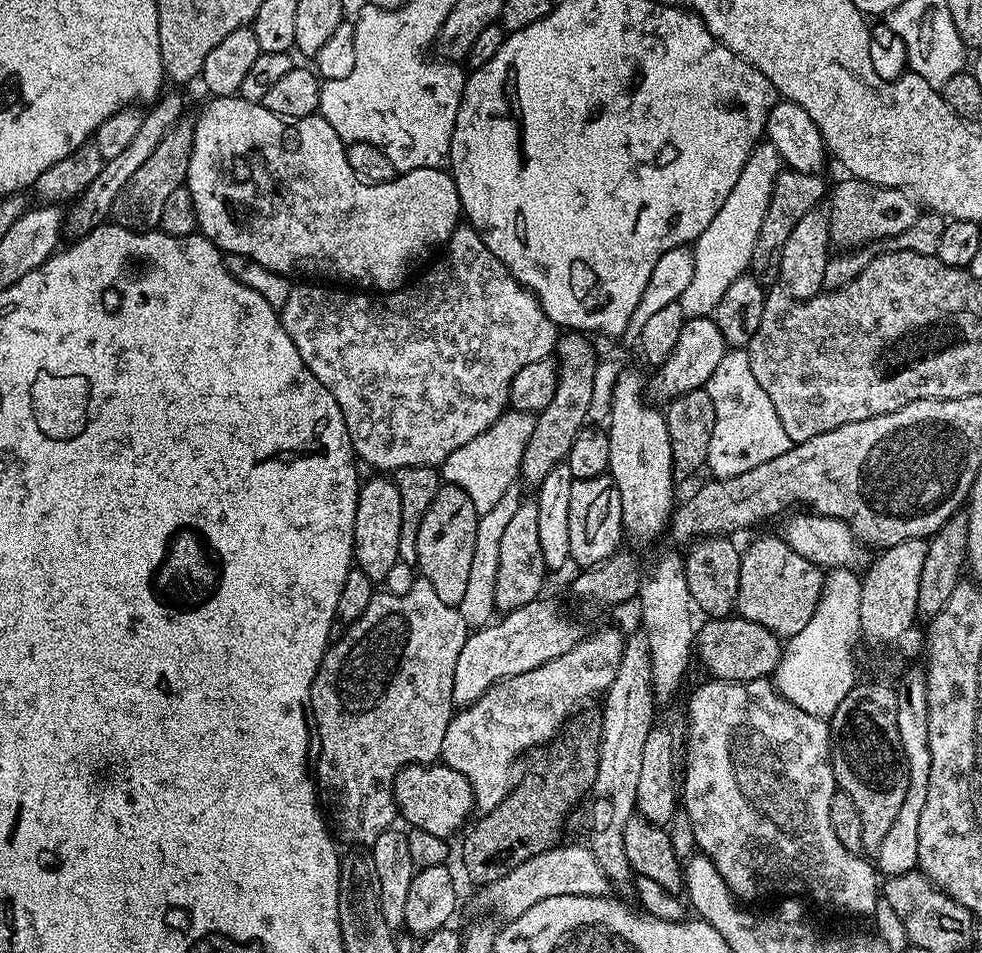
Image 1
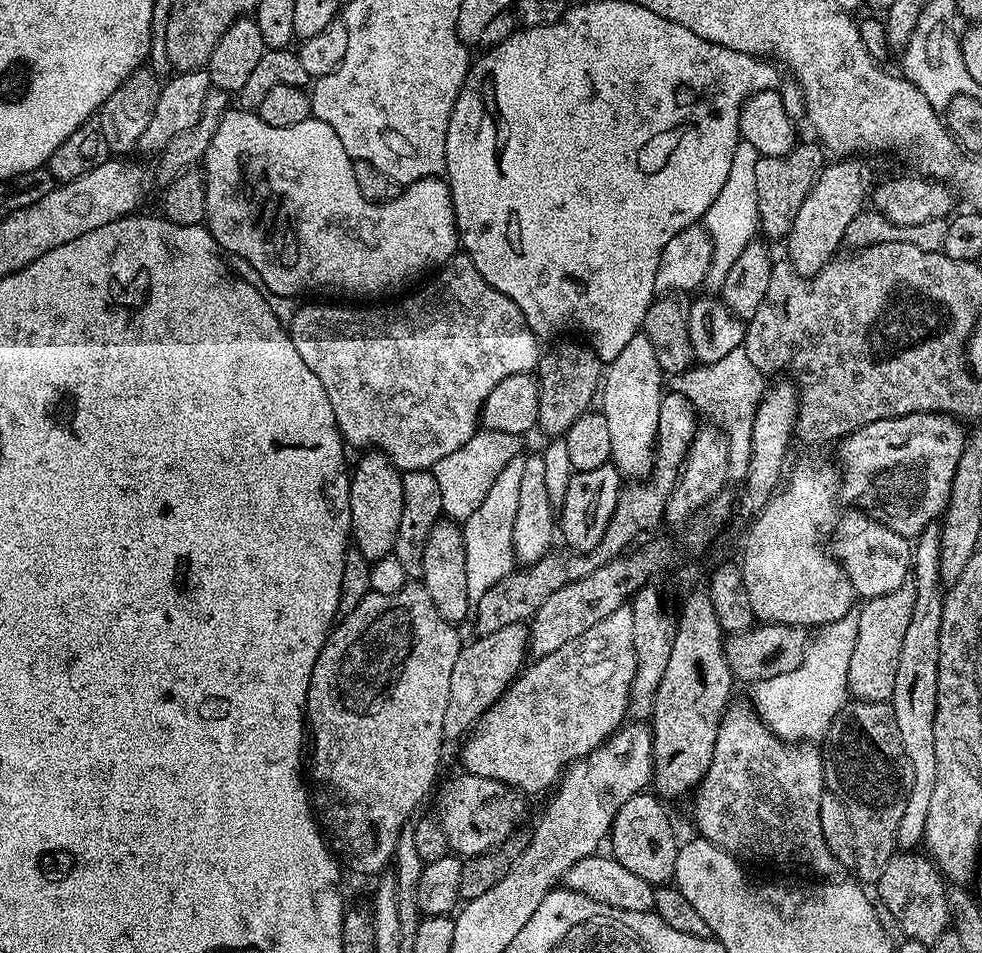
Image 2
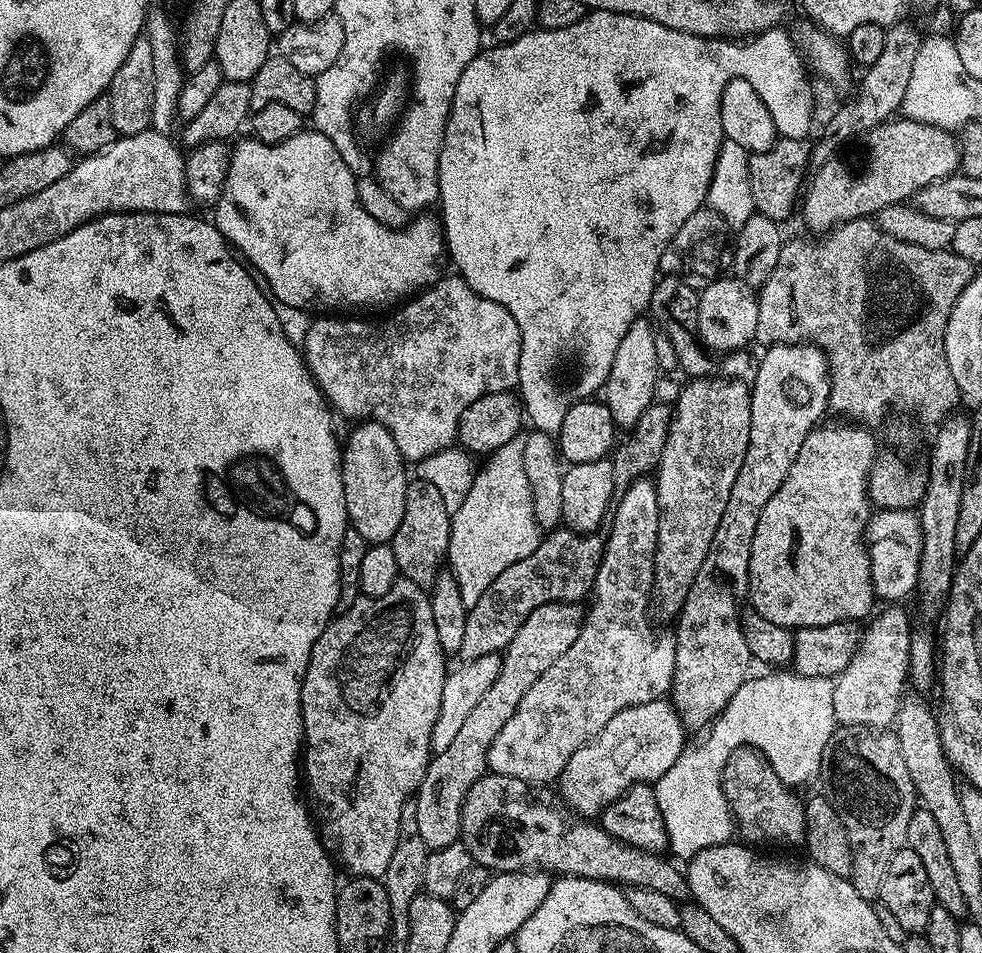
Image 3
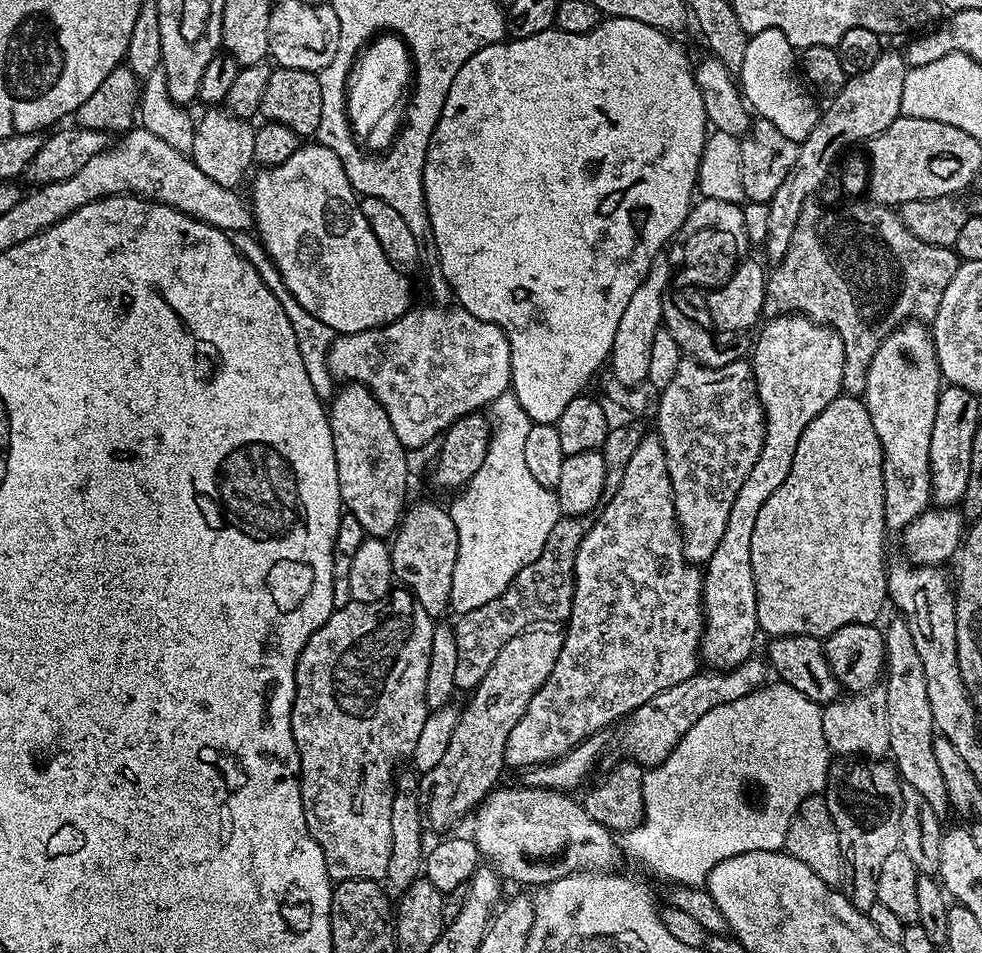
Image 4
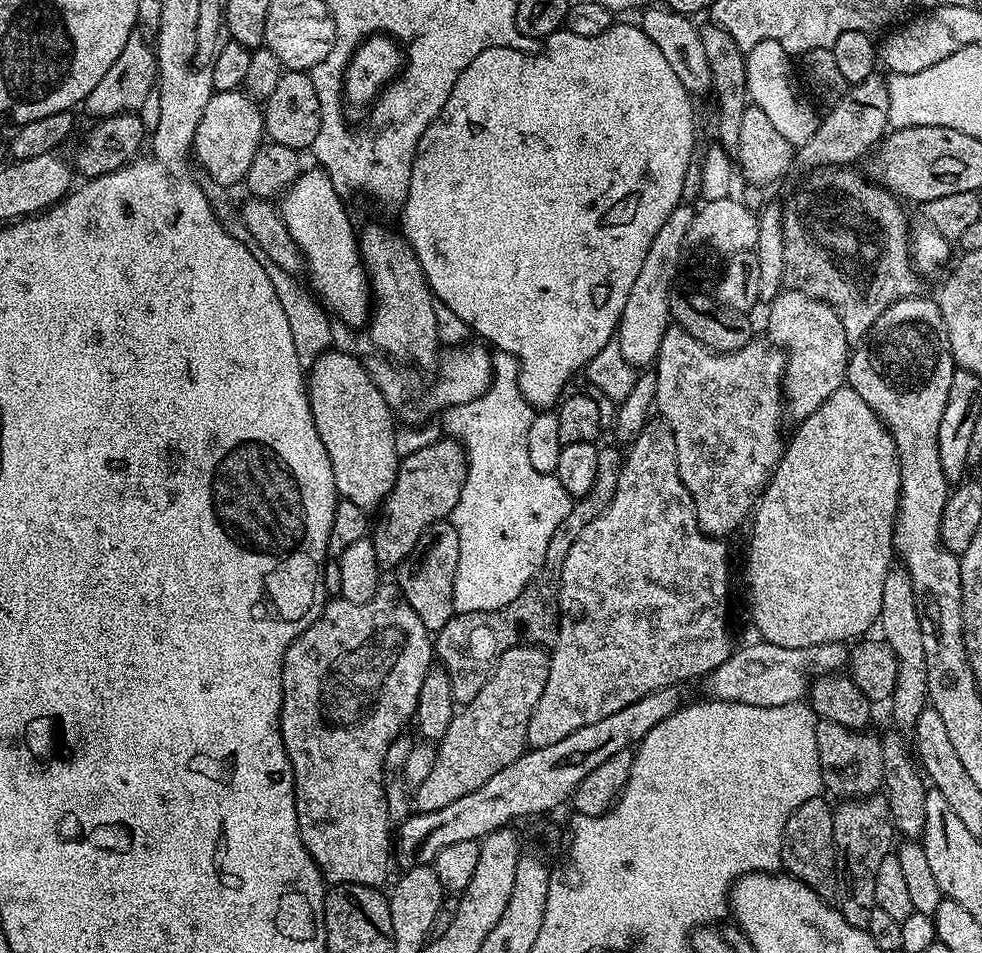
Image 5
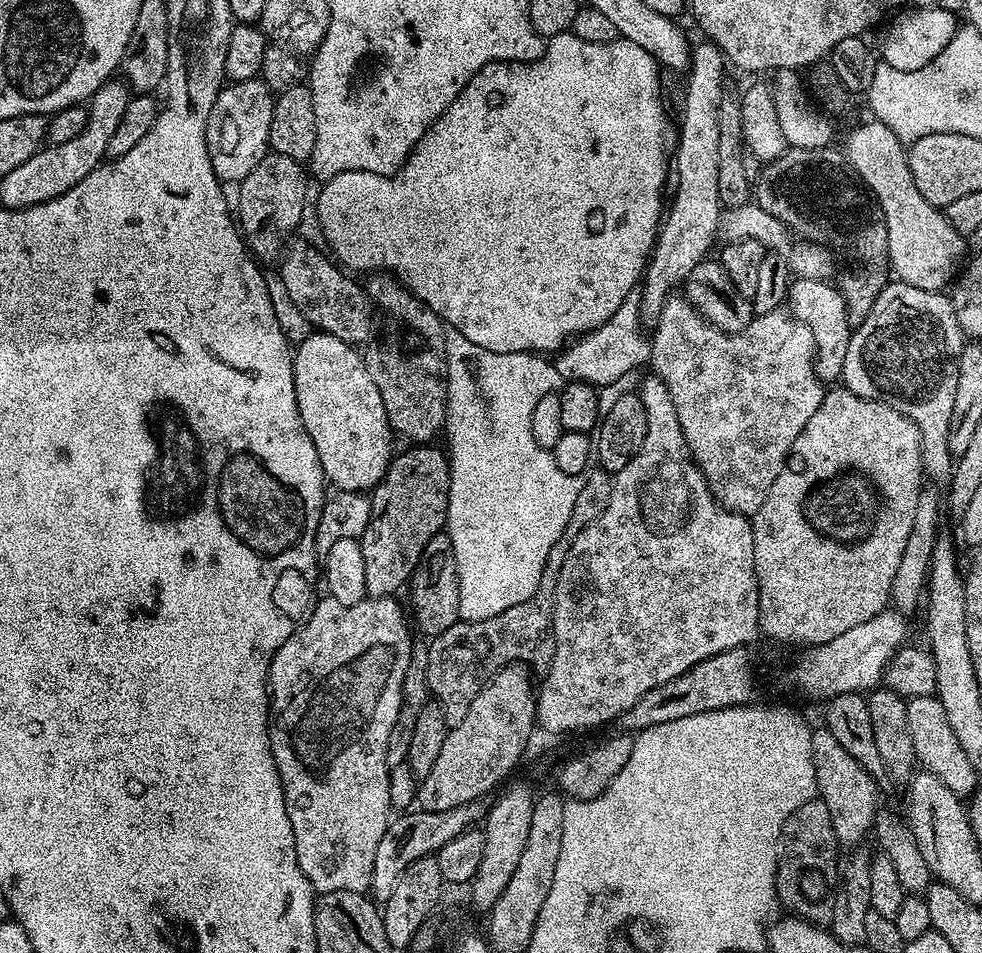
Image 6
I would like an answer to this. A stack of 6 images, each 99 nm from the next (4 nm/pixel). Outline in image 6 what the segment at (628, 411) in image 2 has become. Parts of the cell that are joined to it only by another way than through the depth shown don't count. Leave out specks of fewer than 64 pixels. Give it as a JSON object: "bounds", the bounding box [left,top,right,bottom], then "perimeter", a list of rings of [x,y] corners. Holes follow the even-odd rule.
{"bounds":[639,42,726,322],"perimeter":[[[703,42],[691,49],[690,71],[687,73],[688,85],[684,88],[684,113],[680,116],[680,141],[674,144],[674,184],[676,180],[676,197],[672,205],[667,205],[666,215],[656,233],[656,244],[652,247],[648,257],[647,267],[644,269],[642,283],[639,285],[640,314],[645,321],[655,322],[658,314],[662,314],[662,306],[673,295],[675,286],[683,285],[688,279],[690,270],[698,266],[709,255],[712,238],[716,238],[722,219],[722,205],[718,194],[718,106],[721,98],[726,94],[724,88],[724,68],[726,61],[723,52],[717,44]]]}

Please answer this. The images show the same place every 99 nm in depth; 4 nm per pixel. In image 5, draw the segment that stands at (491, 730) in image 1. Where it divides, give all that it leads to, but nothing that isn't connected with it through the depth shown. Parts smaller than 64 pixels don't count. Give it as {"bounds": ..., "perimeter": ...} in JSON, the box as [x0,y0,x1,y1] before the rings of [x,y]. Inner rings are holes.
{"bounds":[528,419,734,748],"perimeter":[[[649,419],[640,436],[627,449],[620,465],[618,490],[614,490],[614,502],[582,534],[578,534],[578,542],[570,546],[570,554],[566,554],[566,562],[560,571],[560,628],[558,638],[550,652],[550,678],[546,678],[546,690],[542,690],[542,698],[538,698],[538,706],[534,706],[534,714],[530,714],[528,723],[528,748],[551,746],[553,742],[562,742],[566,734],[574,734],[574,730],[582,730],[582,726],[590,726],[590,722],[598,722],[598,718],[606,718],[606,714],[614,714],[622,710],[622,706],[630,706],[630,702],[638,702],[638,698],[646,698],[654,690],[662,690],[671,684],[689,682],[697,676],[703,678],[712,672],[734,651],[732,636],[728,633],[728,591],[732,588],[732,564],[728,561],[728,548],[723,539],[707,536],[700,528],[694,510],[694,502],[690,498],[690,490],[678,478],[678,458],[674,446],[674,434],[663,419]]]}

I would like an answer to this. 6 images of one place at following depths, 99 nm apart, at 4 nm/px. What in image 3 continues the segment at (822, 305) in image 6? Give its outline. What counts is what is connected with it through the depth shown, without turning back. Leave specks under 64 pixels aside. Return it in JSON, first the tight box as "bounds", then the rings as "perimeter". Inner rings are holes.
{"bounds":[670,342,829,730],"perimeter":[[[801,342],[774,344],[765,347],[763,352],[764,357],[761,355],[756,365],[756,376],[750,381],[750,446],[746,450],[742,470],[738,470],[738,478],[730,489],[726,510],[722,510],[722,522],[718,522],[718,530],[714,530],[710,554],[706,554],[702,567],[698,569],[698,578],[694,578],[694,586],[690,586],[690,594],[686,594],[686,602],[675,621],[676,653],[670,703],[676,708],[676,713],[688,730],[707,729],[716,719],[716,715],[730,702],[730,698],[734,698],[738,686],[742,686],[749,679],[748,664],[753,663],[753,658],[750,646],[746,646],[746,638],[742,635],[742,604],[736,601],[736,596],[743,597],[748,590],[750,546],[754,546],[754,530],[758,530],[758,518],[766,507],[766,502],[770,502],[778,486],[786,482],[786,474],[790,474],[790,466],[794,466],[794,458],[798,458],[798,450],[802,450],[806,434],[810,434],[810,430],[825,419],[824,412],[829,411],[828,359],[821,348]]]}

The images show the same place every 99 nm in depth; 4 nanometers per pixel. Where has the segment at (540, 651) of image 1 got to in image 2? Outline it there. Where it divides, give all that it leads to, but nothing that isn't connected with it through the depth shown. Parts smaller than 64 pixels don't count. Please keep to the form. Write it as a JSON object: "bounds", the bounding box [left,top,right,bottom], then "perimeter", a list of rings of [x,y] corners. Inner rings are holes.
{"bounds":[442,624,528,741],"perimeter":[[[524,624],[502,626],[494,634],[477,635],[473,644],[465,643],[450,673],[450,699],[446,701],[446,714],[442,730],[449,741],[459,741],[471,733],[480,717],[504,695],[509,684],[525,667],[528,650],[528,628]]]}

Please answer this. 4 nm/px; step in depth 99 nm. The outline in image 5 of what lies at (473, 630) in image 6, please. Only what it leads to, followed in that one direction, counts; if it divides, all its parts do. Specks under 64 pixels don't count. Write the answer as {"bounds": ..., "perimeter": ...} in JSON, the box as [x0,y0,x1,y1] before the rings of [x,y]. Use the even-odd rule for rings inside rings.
{"bounds":[434,447,622,706],"perimeter":[[[601,447],[598,451],[598,474],[594,474],[594,486],[585,496],[573,503],[570,514],[559,524],[558,530],[550,538],[550,546],[546,546],[543,574],[531,580],[510,602],[510,606],[502,606],[493,612],[457,612],[442,626],[442,630],[434,636],[434,656],[439,667],[446,670],[450,678],[450,686],[454,690],[457,705],[463,706],[482,690],[482,686],[492,674],[496,659],[506,650],[519,644],[535,644],[537,646],[555,645],[560,628],[560,571],[566,562],[566,554],[570,554],[570,546],[578,542],[578,534],[602,514],[614,502],[614,490],[618,490],[622,452],[619,447]]]}

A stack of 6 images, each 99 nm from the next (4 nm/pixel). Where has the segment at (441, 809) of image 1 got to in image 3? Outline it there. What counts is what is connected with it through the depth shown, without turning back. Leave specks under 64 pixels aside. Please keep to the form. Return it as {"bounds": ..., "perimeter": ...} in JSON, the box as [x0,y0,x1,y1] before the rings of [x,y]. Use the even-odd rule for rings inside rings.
{"bounds":[460,774,689,902],"perimeter":[[[486,774],[470,790],[464,799],[464,813],[460,819],[462,842],[468,848],[477,865],[488,868],[492,874],[502,872],[526,872],[543,870],[548,874],[581,876],[587,880],[617,882],[622,886],[658,890],[666,898],[677,902],[689,899],[688,878],[663,855],[638,850],[621,840],[615,840],[599,823],[588,818],[577,818],[551,787],[527,784],[518,778]]]}

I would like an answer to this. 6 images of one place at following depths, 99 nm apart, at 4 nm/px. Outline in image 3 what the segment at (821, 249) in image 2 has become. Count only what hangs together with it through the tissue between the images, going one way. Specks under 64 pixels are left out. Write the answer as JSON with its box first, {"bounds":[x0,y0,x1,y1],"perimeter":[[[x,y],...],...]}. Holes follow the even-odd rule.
{"bounds":[802,118,960,234],"perimeter":[[[893,118],[871,128],[867,140],[868,165],[857,176],[839,158],[815,165],[802,196],[804,224],[816,232],[812,234],[829,232],[851,220],[875,217],[882,206],[911,201],[918,190],[930,186],[930,182],[957,175],[960,168],[960,141],[946,128]]]}

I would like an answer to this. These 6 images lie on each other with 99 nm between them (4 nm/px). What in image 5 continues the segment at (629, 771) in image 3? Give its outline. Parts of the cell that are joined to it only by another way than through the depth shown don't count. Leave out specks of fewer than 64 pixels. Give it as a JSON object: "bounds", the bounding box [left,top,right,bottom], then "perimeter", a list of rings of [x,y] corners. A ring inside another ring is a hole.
{"bounds":[702,642,849,706],"perimeter":[[[763,642],[737,647],[722,666],[718,666],[702,684],[713,700],[733,700],[746,706],[786,706],[801,703],[809,695],[817,674],[836,674],[847,665],[849,649],[838,642],[826,642],[809,648],[787,648]]]}

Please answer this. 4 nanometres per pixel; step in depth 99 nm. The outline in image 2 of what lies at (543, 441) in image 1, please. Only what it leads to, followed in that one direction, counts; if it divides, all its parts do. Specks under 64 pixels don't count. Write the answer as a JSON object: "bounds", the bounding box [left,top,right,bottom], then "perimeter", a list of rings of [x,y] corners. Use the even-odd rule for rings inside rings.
{"bounds":[538,343,602,438],"perimeter":[[[587,343],[560,344],[543,353],[538,365],[540,382],[540,405],[538,414],[539,431],[544,431],[548,438],[563,437],[574,426],[574,421],[593,407],[592,399],[597,399],[598,389],[602,384],[602,361]]]}

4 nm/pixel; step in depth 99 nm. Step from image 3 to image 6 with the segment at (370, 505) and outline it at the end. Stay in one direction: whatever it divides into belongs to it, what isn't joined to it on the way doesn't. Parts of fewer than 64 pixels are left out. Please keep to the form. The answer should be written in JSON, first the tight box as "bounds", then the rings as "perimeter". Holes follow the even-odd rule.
{"bounds":[292,330,394,493],"perimeter":[[[312,330],[305,340],[295,345],[292,354],[292,374],[293,374],[293,388],[294,398],[297,402],[298,414],[302,426],[306,430],[306,434],[310,438],[310,442],[314,446],[314,450],[318,456],[321,470],[324,471],[324,479],[333,489],[342,492],[362,492],[367,493],[369,490],[376,487],[381,480],[384,479],[388,464],[391,462],[394,455],[392,449],[392,440],[394,441],[394,433],[392,427],[388,425],[386,412],[382,406],[382,396],[378,394],[378,386],[374,386],[374,378],[370,378],[370,370],[363,355],[359,356],[357,349],[353,345],[342,342],[338,338],[334,338],[328,332],[321,332],[319,330]]]}

